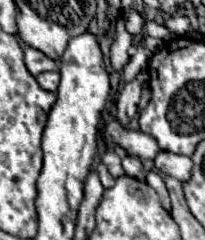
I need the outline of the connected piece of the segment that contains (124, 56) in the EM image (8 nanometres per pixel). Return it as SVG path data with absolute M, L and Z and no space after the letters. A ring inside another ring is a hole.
M120 17L116 23L114 23L114 39L112 39L112 45L110 45L110 63L112 67L120 73L126 63L130 61L130 55L128 55L128 49L132 45L132 35L126 31L126 25L124 25L124 19Z

